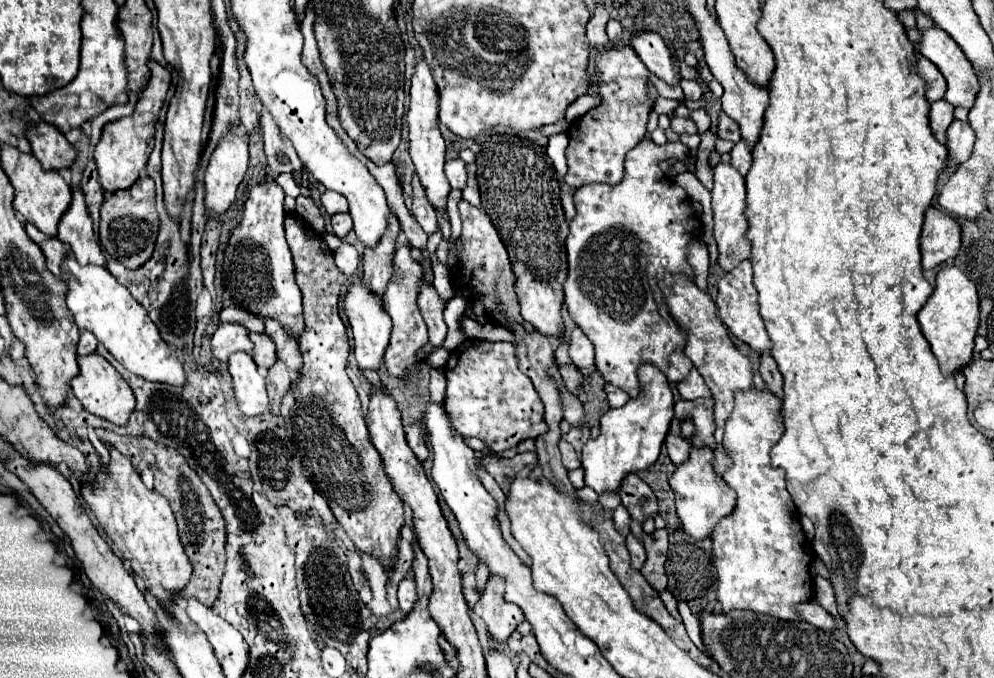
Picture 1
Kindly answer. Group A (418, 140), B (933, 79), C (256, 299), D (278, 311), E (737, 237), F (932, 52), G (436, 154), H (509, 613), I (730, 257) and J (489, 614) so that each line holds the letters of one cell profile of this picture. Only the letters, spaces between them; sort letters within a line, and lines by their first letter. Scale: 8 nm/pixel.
A G
B
C D
E I
F
H J

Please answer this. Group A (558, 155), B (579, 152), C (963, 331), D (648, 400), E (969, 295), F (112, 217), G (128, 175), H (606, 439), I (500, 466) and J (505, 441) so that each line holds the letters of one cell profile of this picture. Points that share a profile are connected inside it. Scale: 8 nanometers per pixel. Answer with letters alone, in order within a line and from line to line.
A
B
C E
D H
F
G
I
J

